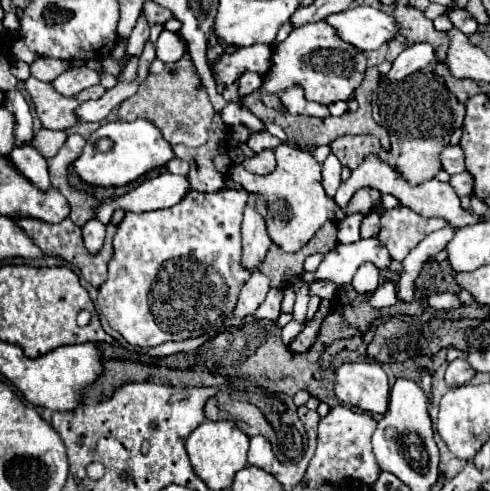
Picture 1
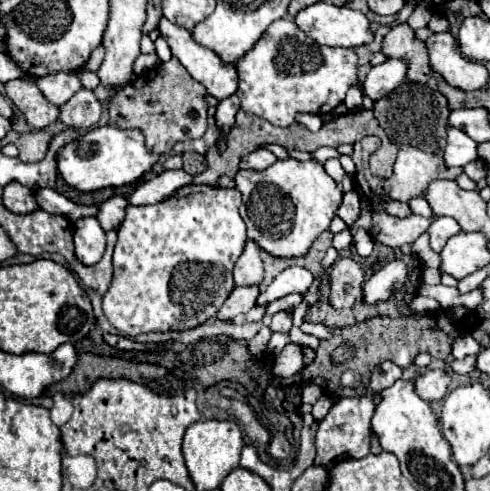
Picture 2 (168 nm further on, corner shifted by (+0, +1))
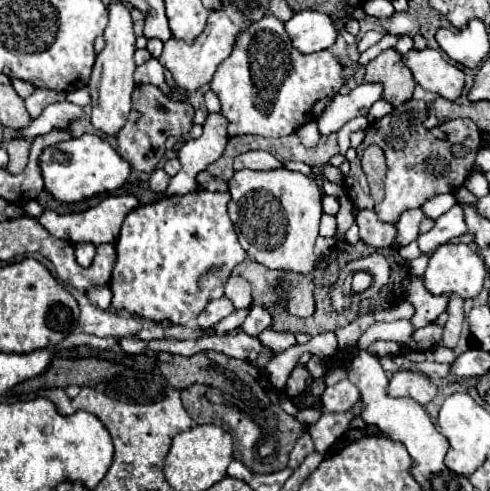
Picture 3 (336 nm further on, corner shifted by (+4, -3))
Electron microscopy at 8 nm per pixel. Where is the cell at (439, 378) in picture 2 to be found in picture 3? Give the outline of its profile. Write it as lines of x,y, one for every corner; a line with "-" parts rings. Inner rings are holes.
398,371
390,379
388,393
392,393
392,397
410,397
410,399
418,401
420,405
426,405
436,397
438,389
424,373

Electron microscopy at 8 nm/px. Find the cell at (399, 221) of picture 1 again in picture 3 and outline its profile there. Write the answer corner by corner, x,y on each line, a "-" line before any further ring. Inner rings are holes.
362,209
358,211
356,223
360,227
360,239
372,247
392,247
398,235
396,225
382,223
374,211

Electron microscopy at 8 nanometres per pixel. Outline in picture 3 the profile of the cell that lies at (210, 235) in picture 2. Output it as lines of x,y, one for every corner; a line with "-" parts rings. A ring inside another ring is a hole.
198,189
186,195
162,197
156,203
140,205
138,209
134,209
126,217
116,243
118,257
110,279
112,309
116,313
126,311
154,323
170,321
174,325
186,325
196,319
210,301
220,299
230,271
246,259
246,251
238,243
234,225
228,217
228,201
228,193

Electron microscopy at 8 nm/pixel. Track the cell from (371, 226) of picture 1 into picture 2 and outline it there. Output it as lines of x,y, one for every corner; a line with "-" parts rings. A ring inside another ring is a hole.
348,191
342,197
340,209
338,209
338,217
346,223
346,225
354,225
354,221
360,215
360,195
356,191

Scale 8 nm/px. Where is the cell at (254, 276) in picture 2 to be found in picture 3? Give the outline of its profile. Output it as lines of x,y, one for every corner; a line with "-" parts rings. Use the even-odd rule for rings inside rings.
232,275
226,283
226,293
228,299
232,299
232,303
236,305
236,309
240,307
250,307
252,303
252,295
250,295
250,283
248,279
240,277
240,275

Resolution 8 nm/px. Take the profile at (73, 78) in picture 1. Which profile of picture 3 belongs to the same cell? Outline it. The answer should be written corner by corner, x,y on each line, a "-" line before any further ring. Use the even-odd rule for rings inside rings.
34,89
34,93
24,99
26,101
26,107
30,111
30,117
38,117
48,105
52,103
58,103
58,101
64,101
66,99
66,93
64,91
52,91
52,89

